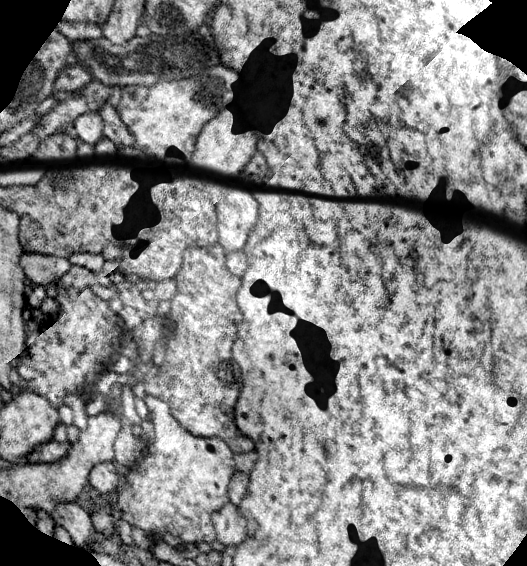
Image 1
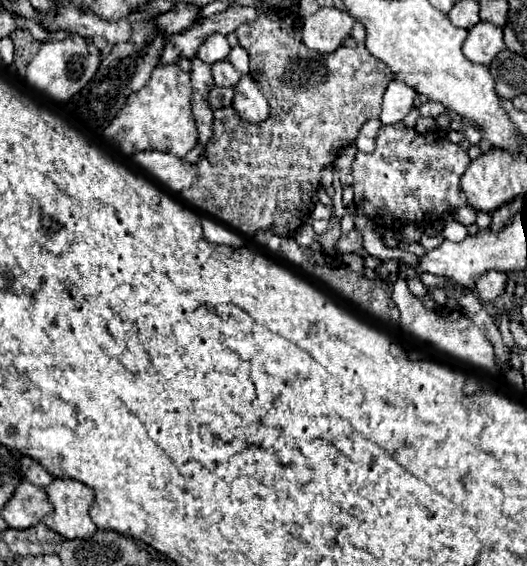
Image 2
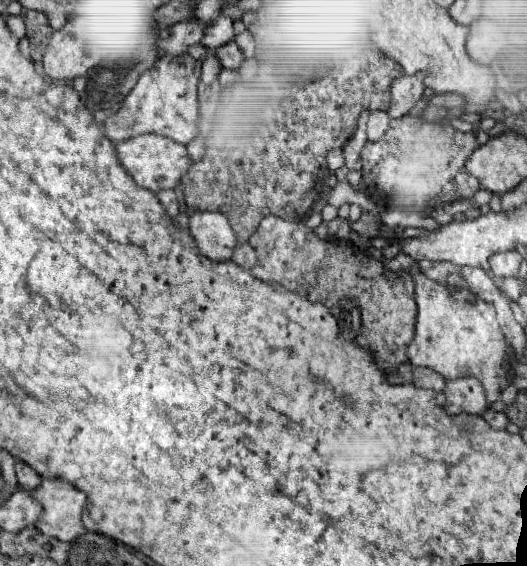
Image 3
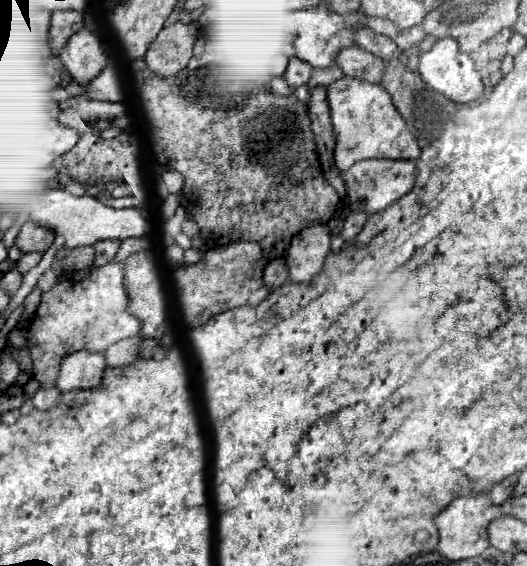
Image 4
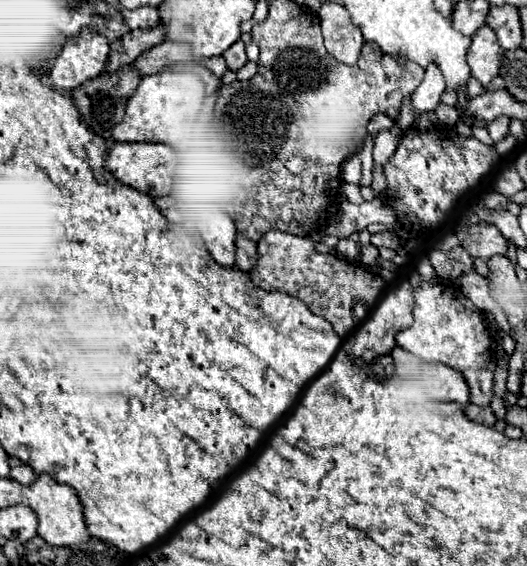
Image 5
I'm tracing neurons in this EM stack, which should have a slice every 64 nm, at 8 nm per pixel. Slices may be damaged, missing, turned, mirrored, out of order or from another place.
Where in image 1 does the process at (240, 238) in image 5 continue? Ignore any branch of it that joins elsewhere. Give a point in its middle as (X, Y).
(237, 263)

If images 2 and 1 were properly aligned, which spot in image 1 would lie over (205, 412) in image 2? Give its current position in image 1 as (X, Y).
(407, 302)

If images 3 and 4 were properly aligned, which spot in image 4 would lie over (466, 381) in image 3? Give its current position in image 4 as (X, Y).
(74, 357)

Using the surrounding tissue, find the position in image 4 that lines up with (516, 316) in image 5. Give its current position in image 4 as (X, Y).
(8, 305)

